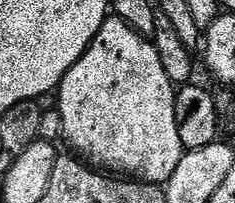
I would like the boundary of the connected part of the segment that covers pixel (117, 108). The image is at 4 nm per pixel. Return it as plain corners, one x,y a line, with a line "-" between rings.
108,16
85,55
77,59
57,90
66,144
71,144
74,152
96,170
162,186
177,171
177,163
181,163
185,152
181,135
177,135
176,92
169,75
165,75
165,67
161,67
161,55
157,55
154,44
121,18

